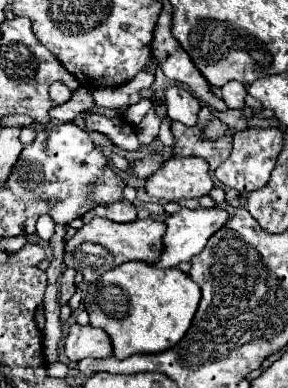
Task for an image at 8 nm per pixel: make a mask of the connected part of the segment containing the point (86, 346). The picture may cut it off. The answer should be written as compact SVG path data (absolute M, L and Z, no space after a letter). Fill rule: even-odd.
M70 324L64 340L64 354L70 362L82 358L108 358L112 356L112 344L106 332L86 324Z

